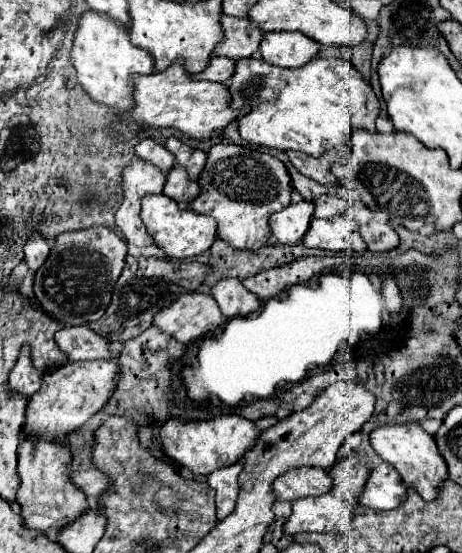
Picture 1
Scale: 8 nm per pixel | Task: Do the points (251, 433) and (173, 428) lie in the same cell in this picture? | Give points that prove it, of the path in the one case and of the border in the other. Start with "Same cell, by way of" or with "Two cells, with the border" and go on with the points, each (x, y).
Same cell, by way of (242, 430), (229, 439), (195, 436), (186, 430)

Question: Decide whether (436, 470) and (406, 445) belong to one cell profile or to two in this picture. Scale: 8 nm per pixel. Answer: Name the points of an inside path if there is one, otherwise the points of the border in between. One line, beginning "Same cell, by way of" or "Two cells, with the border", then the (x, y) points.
Same cell, by way of (418, 463)

